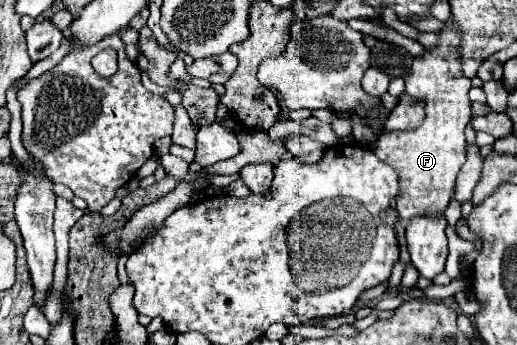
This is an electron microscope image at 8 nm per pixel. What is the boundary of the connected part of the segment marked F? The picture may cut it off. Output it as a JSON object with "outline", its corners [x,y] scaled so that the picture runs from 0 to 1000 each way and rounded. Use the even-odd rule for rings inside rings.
{"outline":[[[868,55],[849,96],[849,130],[826,148],[818,171],[799,177],[783,264],[822,287],[826,328],[814,368],[795,380],[741,380],[718,420],[729,455],[772,496],[776,554],[768,565],[768,617],[776,641],[799,629],[853,629],[880,559],[884,507],[903,455],[899,368],[911,345],[911,293],[903,281],[911,235],[896,217],[884,171],[884,84]]]}

